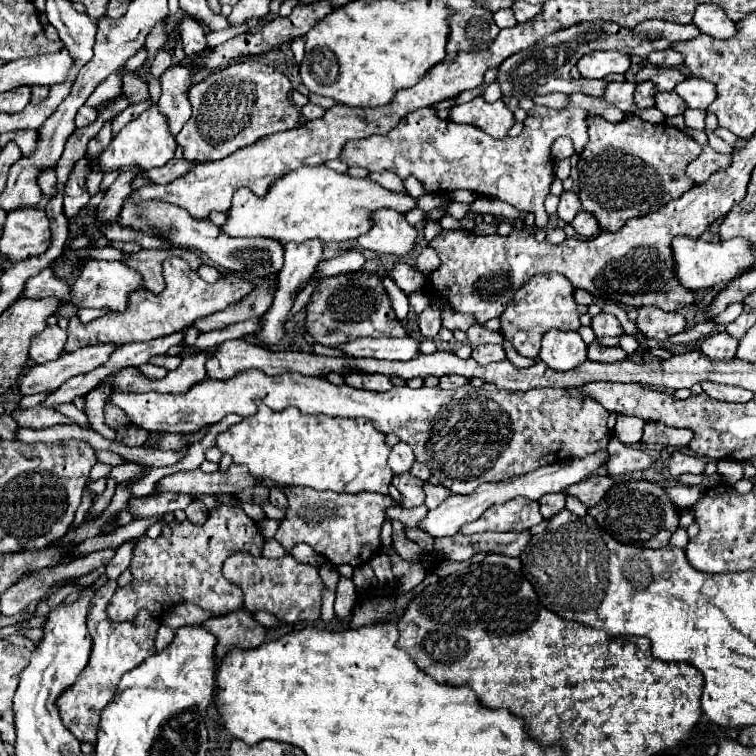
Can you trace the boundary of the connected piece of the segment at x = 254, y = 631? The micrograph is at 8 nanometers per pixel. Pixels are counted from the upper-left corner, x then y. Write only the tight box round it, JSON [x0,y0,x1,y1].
[203,608,267,658]

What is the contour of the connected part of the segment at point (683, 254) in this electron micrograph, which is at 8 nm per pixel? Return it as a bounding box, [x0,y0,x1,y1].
[671,236,755,292]

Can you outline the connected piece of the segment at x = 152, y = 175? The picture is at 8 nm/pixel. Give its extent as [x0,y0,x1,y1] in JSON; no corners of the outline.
[143,160,197,184]

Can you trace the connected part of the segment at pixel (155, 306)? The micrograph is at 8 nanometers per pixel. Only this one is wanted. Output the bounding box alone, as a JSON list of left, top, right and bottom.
[65,258,255,352]

